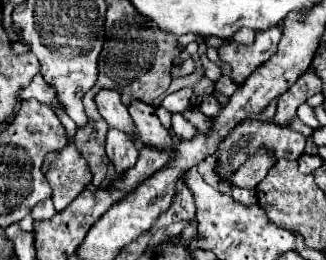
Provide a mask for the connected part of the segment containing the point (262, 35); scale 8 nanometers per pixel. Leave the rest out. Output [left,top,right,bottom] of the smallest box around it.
[218,24,282,82]

